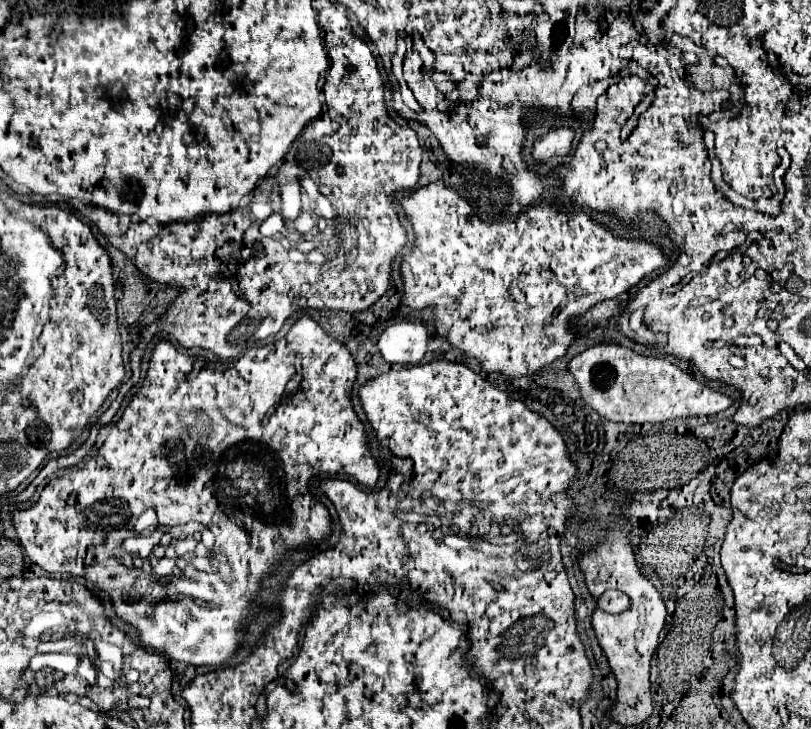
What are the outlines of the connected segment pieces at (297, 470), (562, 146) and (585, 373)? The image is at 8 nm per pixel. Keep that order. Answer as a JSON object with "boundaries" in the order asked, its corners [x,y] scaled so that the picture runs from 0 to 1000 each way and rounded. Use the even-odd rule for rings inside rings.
{"boundaries":[[[[372,433],[354,460],[340,471],[306,480],[286,499],[286,505],[249,505],[239,521],[232,519],[232,510],[217,505],[217,488],[210,491],[210,480],[217,477],[212,477],[212,472],[205,466],[192,472],[175,532],[160,549],[145,582],[138,584],[118,628],[113,628],[101,645],[89,645],[79,656],[62,661],[39,697],[15,702],[15,716],[20,722],[30,760],[42,774],[52,776],[62,787],[84,785],[113,798],[121,798],[123,779],[143,779],[143,765],[150,760],[150,743],[158,735],[168,735],[165,719],[182,697],[192,700],[195,719],[215,722],[217,716],[239,713],[256,722],[266,735],[271,735],[261,754],[261,774],[269,782],[256,787],[238,781],[236,791],[232,776],[224,783],[217,778],[213,796],[210,796],[210,790],[197,796],[200,801],[215,798],[222,820],[215,826],[215,878],[192,881],[202,883],[202,894],[195,889],[191,892],[210,904],[237,914],[271,914],[293,889],[293,875],[298,878],[298,867],[293,872],[293,853],[303,848],[313,826],[318,829],[316,809],[321,793],[335,785],[338,774],[350,763],[350,752],[358,754],[367,749],[385,749],[407,733],[407,705],[392,686],[385,683],[380,675],[380,661],[390,656],[429,650],[436,653],[444,664],[460,671],[469,642],[451,615],[449,587],[432,554],[432,535],[439,519],[436,491],[424,472],[402,461],[382,433]],[[382,475],[390,480],[404,480],[407,524],[412,521],[407,532],[407,587],[402,582],[397,582],[400,590],[387,584],[390,590],[385,587],[385,598],[365,598],[363,615],[355,615],[353,609],[348,609],[348,617],[338,617],[338,612],[333,617],[333,612],[326,609],[321,612],[323,576],[335,557],[350,551],[353,524],[365,510],[363,494],[367,480]]],[[[700,176],[693,178],[678,178],[673,187],[661,192],[658,198],[658,219],[676,219],[678,214],[698,214],[703,206],[703,195],[708,189],[708,181]]],[[[735,472],[708,488],[700,510],[715,529],[718,549],[752,579],[767,582],[814,582],[834,573],[873,571],[895,562],[903,549],[863,521],[856,513],[834,505],[819,488],[792,488],[762,472]]]]}

